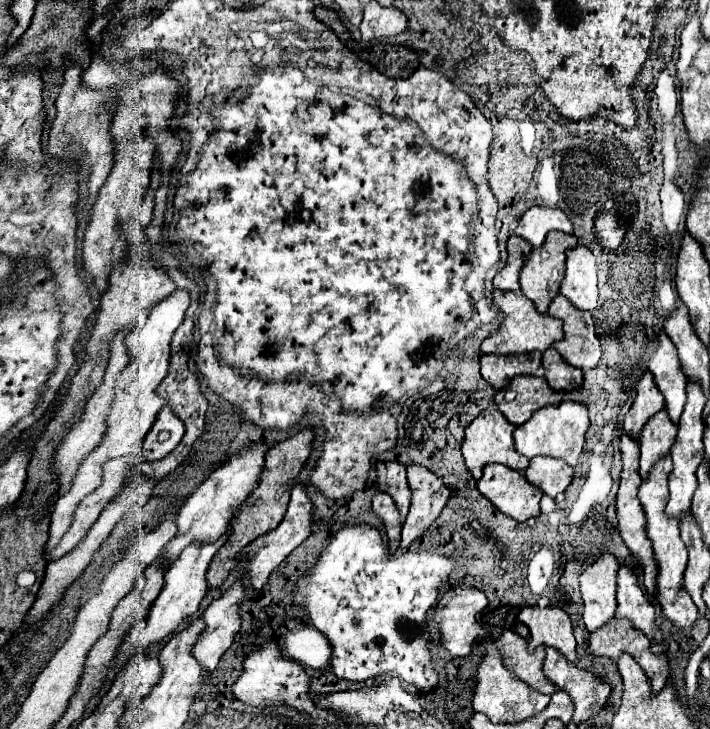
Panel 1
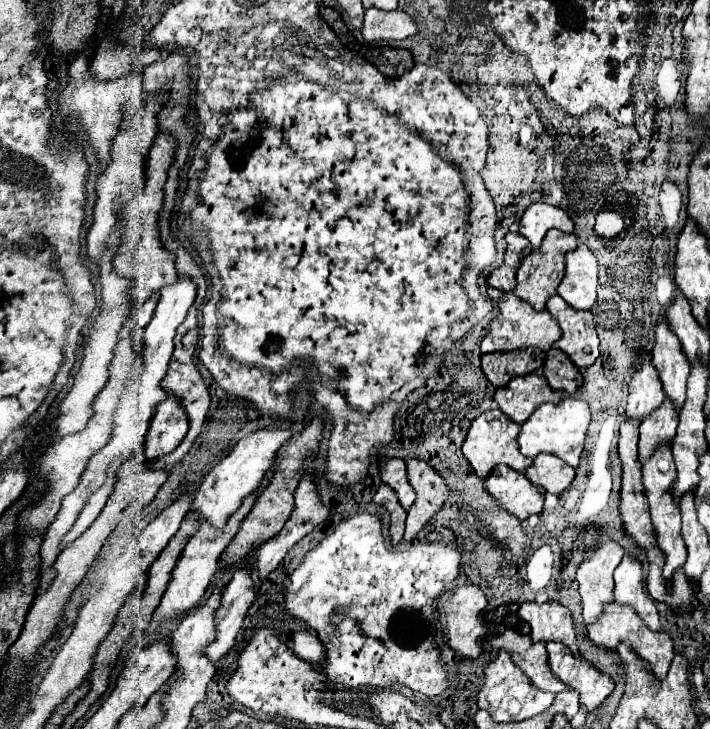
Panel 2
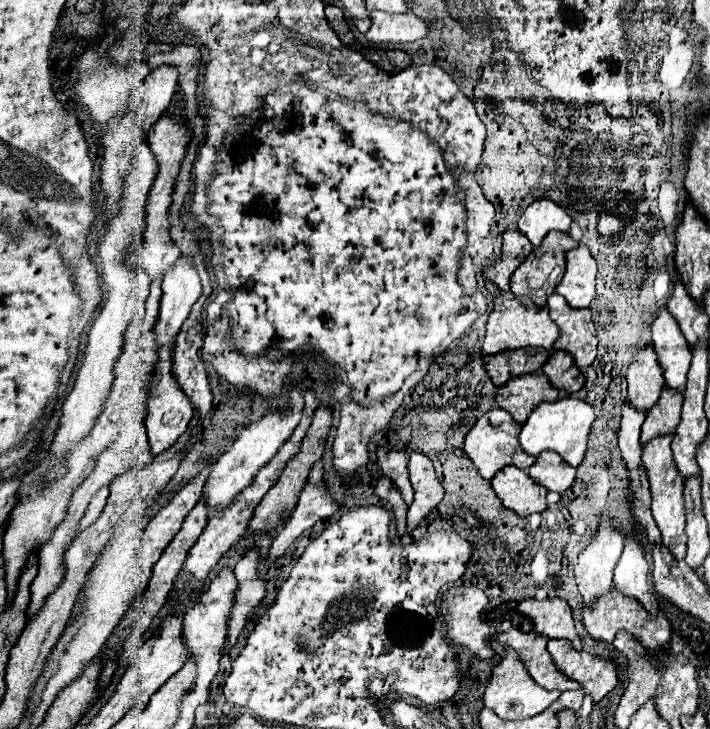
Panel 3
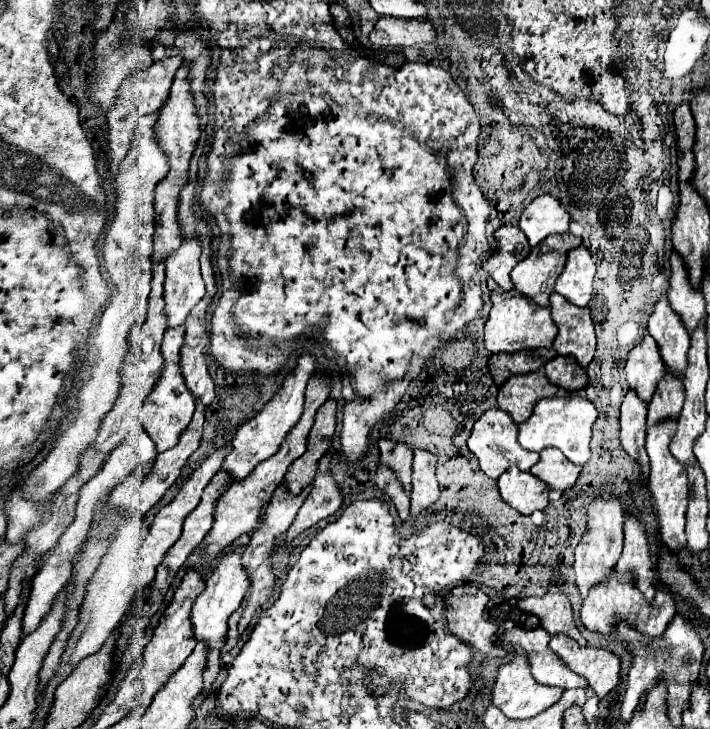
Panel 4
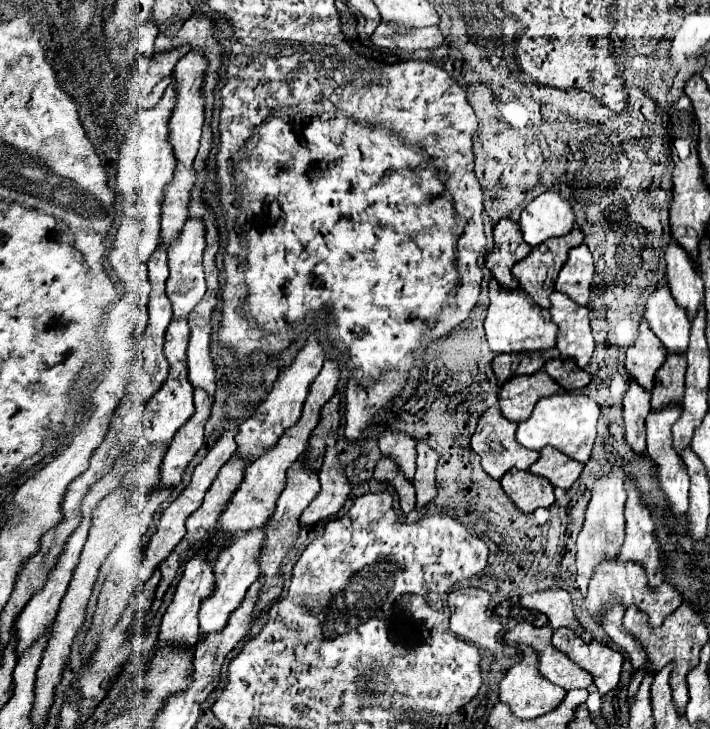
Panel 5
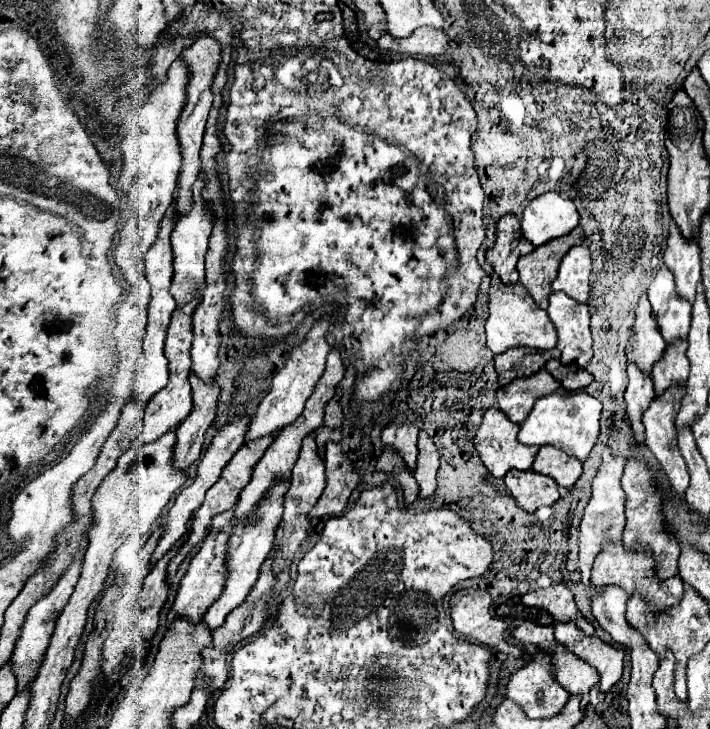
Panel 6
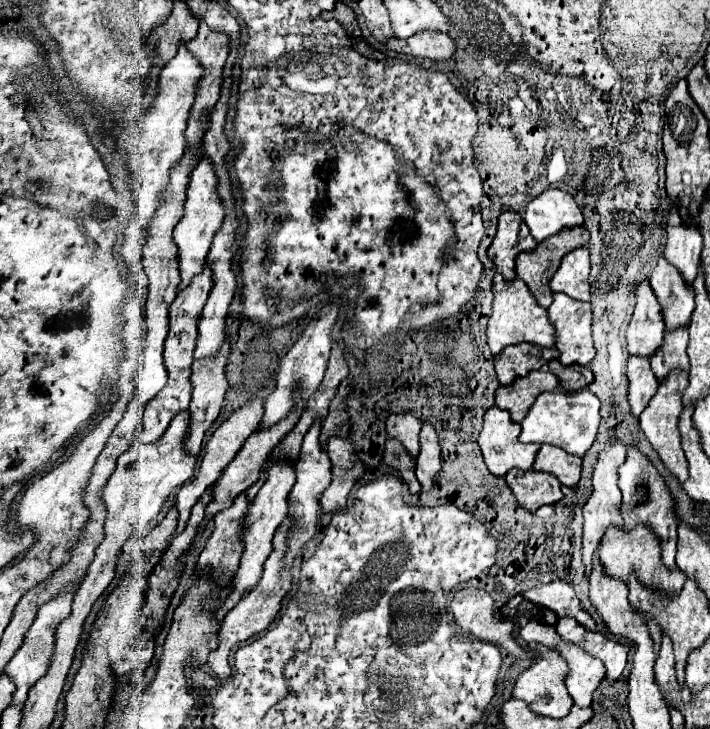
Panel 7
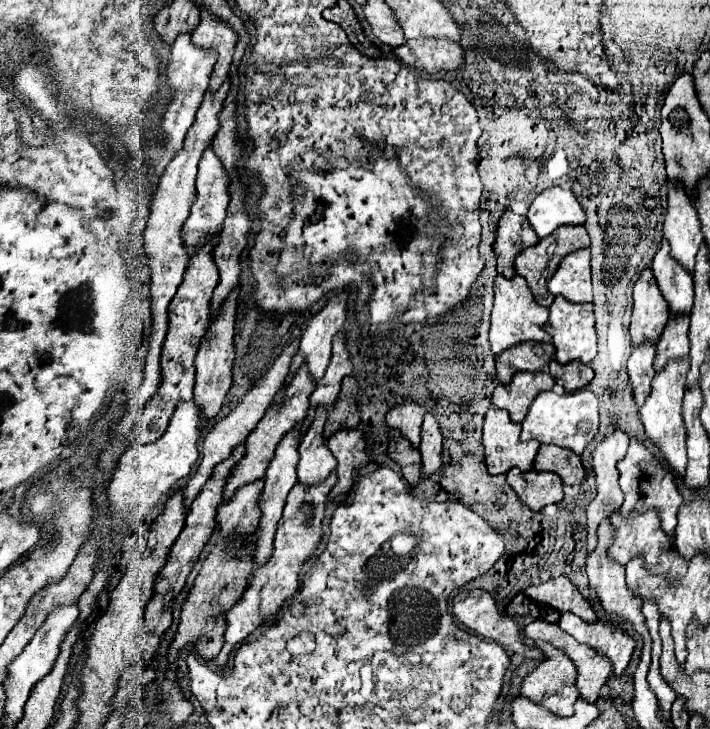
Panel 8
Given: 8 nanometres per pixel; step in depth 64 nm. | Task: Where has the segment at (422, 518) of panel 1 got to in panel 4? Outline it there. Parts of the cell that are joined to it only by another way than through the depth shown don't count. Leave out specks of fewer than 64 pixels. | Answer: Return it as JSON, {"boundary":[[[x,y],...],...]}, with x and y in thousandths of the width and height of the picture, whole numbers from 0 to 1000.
{"boundary":[[[583,617],[580,631],[580,678],[577,678],[577,708],[586,711],[603,694],[620,683],[620,669],[611,653],[614,628],[600,617]]]}

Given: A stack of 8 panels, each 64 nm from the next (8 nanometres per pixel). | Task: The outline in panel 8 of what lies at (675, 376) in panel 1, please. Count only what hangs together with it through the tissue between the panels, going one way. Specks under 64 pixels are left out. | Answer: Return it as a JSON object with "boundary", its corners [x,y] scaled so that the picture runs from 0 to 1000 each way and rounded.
{"boundary":[[[932,329],[932,337],[921,351],[918,373],[935,412],[941,414],[944,436],[955,436],[972,431],[977,417],[977,392],[975,379],[955,359],[949,359],[941,346],[941,332]]]}

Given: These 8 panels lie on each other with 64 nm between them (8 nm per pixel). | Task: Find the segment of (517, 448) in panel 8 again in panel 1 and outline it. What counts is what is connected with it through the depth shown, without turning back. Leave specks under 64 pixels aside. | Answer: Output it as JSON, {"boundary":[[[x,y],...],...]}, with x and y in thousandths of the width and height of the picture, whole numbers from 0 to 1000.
{"boundary":[[[699,560],[676,565],[676,571],[668,573],[668,579],[656,587],[656,598],[654,598],[654,606],[651,606],[651,626],[654,626],[659,647],[670,658],[679,653],[679,642],[687,634],[701,634],[701,636],[710,636],[710,639],[715,639],[721,645],[738,645],[744,639],[744,628],[724,617],[724,606],[721,606],[724,587],[727,584],[721,579],[715,579],[707,571],[707,565],[699,562]]]}

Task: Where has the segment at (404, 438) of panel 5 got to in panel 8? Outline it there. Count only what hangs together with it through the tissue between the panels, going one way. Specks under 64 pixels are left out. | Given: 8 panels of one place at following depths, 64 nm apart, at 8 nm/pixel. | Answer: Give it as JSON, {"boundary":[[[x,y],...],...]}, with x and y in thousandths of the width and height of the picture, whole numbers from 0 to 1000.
{"boundary":[[[572,551],[544,568],[544,582],[549,587],[561,587],[563,595],[580,609],[580,615],[589,615],[594,573],[597,573],[597,560],[583,551]]]}

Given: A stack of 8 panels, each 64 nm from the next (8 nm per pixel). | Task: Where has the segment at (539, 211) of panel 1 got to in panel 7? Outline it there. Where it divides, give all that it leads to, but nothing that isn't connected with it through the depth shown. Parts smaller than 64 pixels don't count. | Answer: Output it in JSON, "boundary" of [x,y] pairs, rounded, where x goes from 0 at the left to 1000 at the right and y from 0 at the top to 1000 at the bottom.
{"boundary":[[[769,261],[755,269],[738,288],[738,305],[755,332],[763,332],[794,313],[823,305],[808,272],[792,261]]]}

